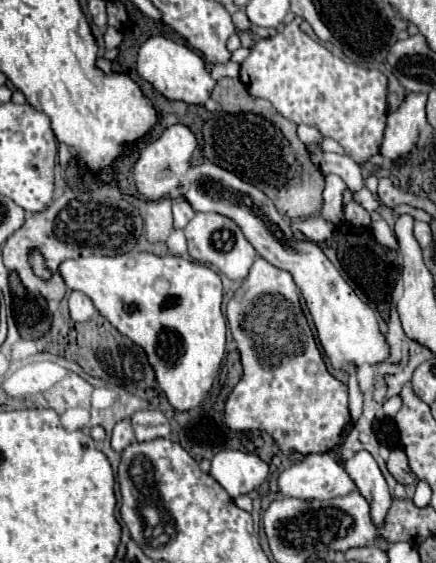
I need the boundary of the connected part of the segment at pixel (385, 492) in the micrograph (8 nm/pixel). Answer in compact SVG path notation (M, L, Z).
M367 451L355 453L353 459L345 461L345 471L353 479L357 491L369 501L373 523L383 525L385 515L391 507L391 493L371 453Z

